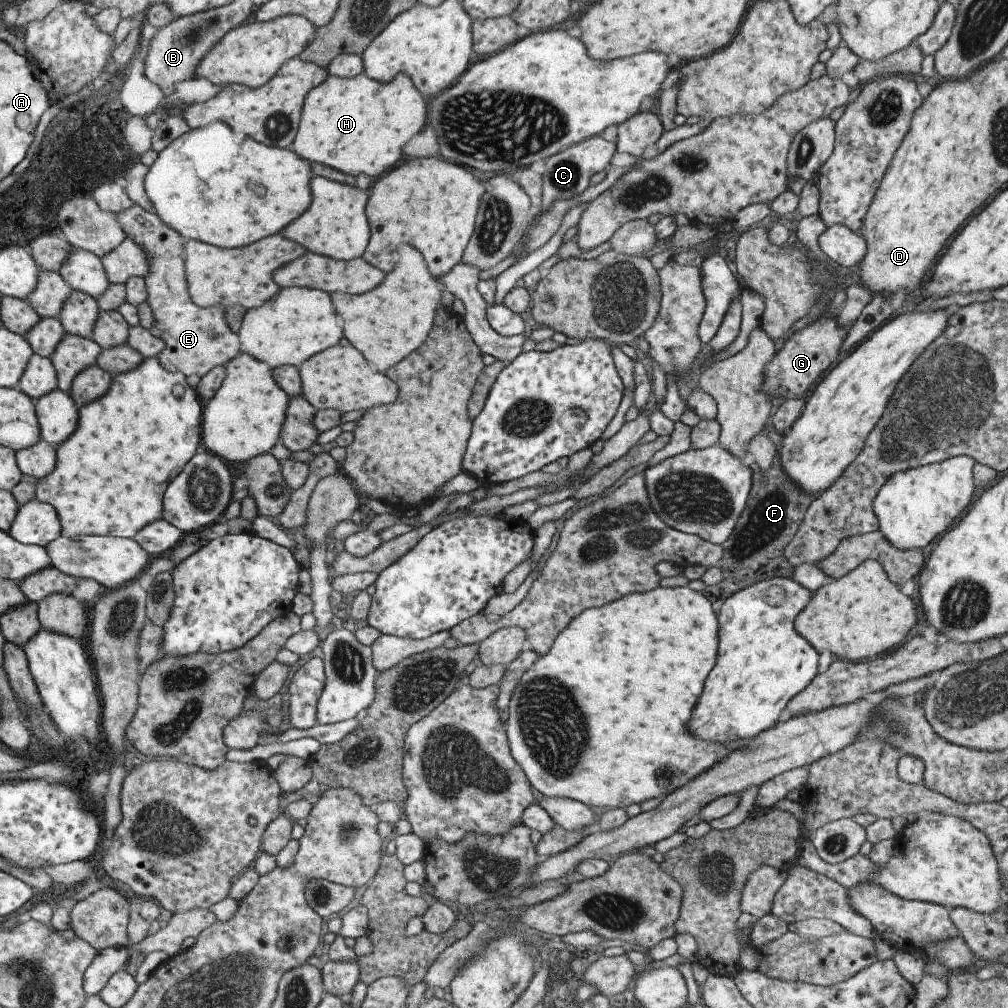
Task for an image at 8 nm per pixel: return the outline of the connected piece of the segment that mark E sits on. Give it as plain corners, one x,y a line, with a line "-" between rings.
133,203
130,207
114,214
114,219
121,227
123,234
131,239
143,251
147,261
147,272
143,276
146,290
147,306
152,312
153,322
149,330
152,335
159,337
164,347
156,354
159,364
168,371
179,371
184,376
200,376
208,373
211,368
223,365
230,361
240,350
238,334
233,332
225,322
224,310
218,306
200,307
191,302
187,294
184,268
183,268
183,242
185,239
174,230
167,228
153,211
146,211
138,204

